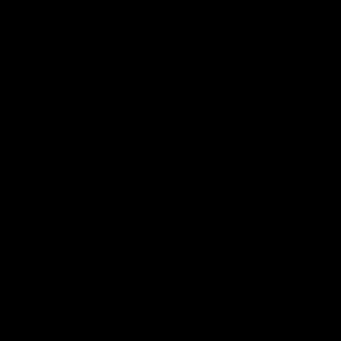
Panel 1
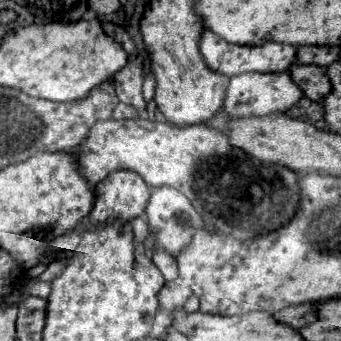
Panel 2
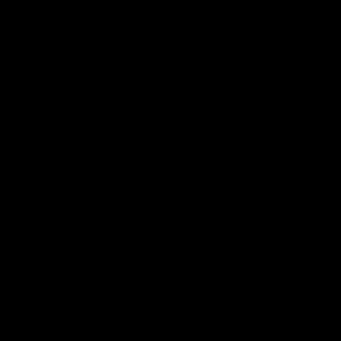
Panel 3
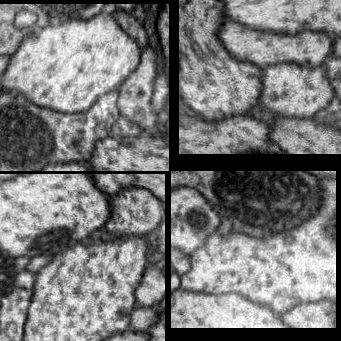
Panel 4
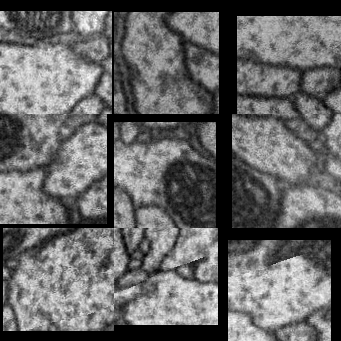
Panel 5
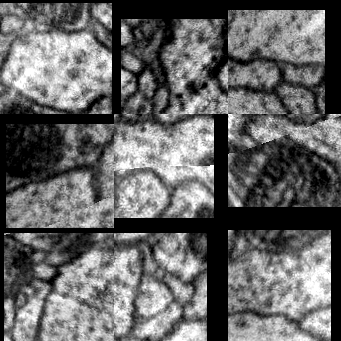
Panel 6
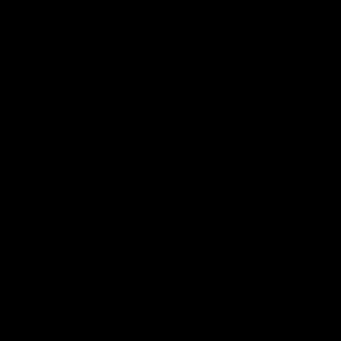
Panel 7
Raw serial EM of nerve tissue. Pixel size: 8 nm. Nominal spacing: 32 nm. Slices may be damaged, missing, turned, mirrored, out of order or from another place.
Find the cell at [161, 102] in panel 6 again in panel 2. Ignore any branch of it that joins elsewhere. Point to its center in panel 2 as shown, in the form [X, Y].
[149, 85]

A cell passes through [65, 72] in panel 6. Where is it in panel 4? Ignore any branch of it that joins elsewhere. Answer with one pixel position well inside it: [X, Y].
[74, 64]

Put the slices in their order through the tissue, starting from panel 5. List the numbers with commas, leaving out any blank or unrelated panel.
5, 2, 4, 6

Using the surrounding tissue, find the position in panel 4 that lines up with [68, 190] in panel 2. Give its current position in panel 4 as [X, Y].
[80, 198]

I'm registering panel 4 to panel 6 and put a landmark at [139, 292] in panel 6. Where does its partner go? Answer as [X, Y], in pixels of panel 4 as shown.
[139, 283]

